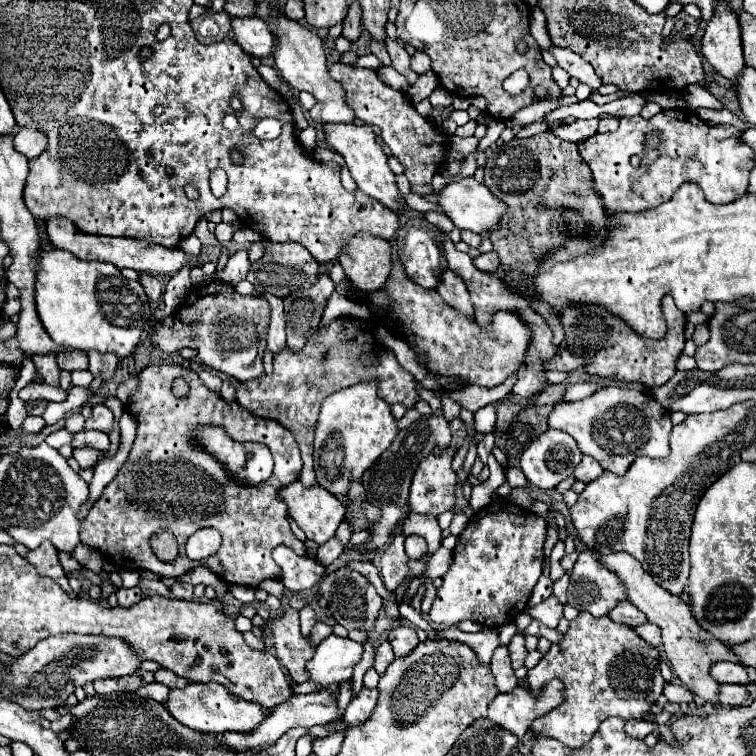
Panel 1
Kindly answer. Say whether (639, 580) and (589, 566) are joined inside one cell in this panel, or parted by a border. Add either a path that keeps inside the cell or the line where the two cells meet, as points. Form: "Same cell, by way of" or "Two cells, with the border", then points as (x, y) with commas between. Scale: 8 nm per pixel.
Two cells, with the border (597, 553), (597, 559), (608, 570), (610, 570), (610, 572), (616, 574), (616, 576), (620, 579), (622, 586), (625, 588), (626, 599)

